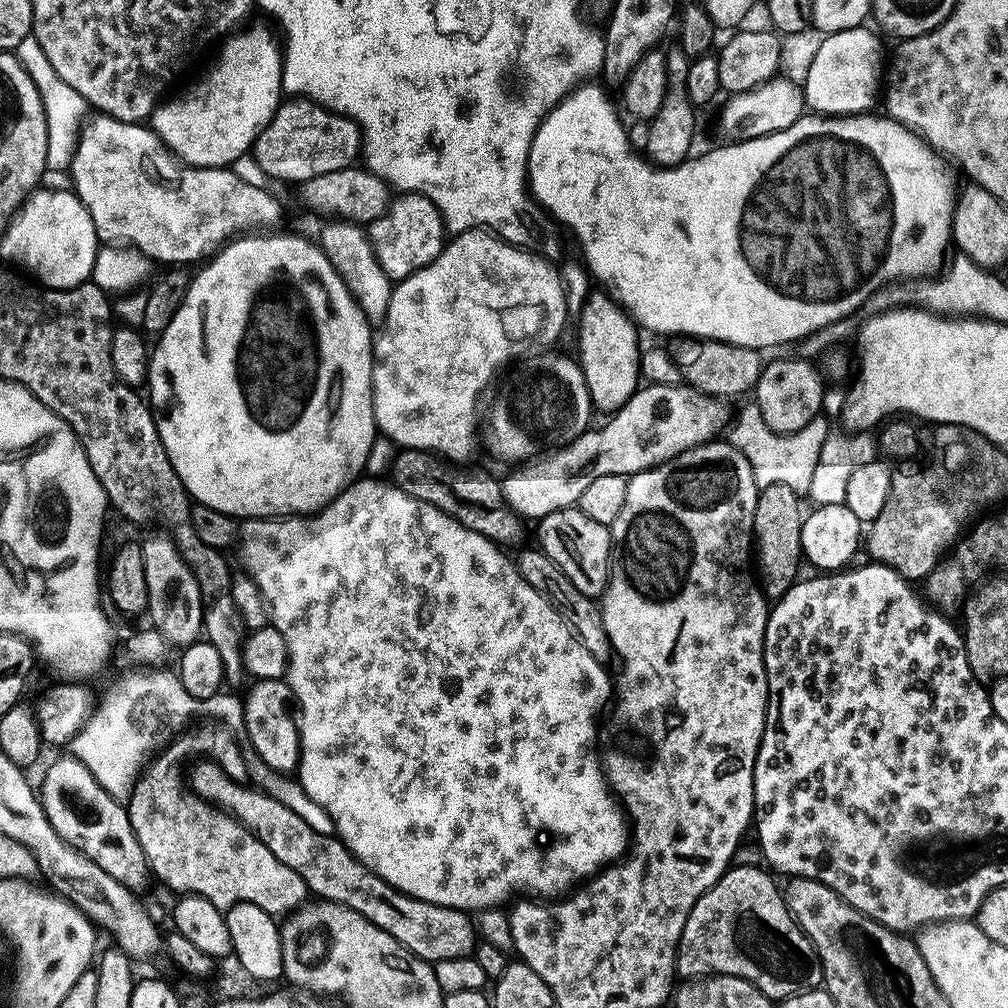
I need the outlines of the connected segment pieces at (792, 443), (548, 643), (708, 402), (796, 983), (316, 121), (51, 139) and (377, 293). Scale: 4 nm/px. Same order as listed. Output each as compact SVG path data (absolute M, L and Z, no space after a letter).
M748 402L737 414L728 436L726 432L726 440L743 454L746 462L750 462L757 489L781 484L790 486L790 490L798 494L806 494L810 490L810 481L814 479L814 466L818 466L822 446L830 431L826 416L815 416L809 424L802 426L802 430L785 434L770 430L770 426L766 426L766 418L762 418L760 407L754 402Z
M380 478L357 479L325 508L321 508L315 514L305 515L303 518L248 518L242 524L243 571L247 572L250 578L254 578L258 590L262 590L264 600L268 603L271 627L278 629L282 638L286 638L286 646L288 647L286 679L292 685L292 694L298 705L298 727L300 729L299 787L314 802L318 802L318 806L322 806L322 810L326 810L326 814L330 814L336 827L336 836L343 840L349 852L363 862L368 871L375 876L382 877L391 888L405 892L408 896L437 904L443 908L483 910L503 905L503 900L511 892L518 891L519 888L529 888L532 892L567 893L573 887L571 884L575 880L587 881L597 875L603 865L619 859L625 853L630 838L629 833L628 836L626 834L628 828L625 820L616 816L615 812L612 812L611 805L608 805L608 800L605 800L600 777L596 776L595 764L593 764L588 749L588 736L592 736L592 731L596 728L598 717L601 715L598 706L608 696L608 684L605 684L604 675L601 675L600 669L593 663L593 654L590 654L590 650L586 650L586 646L582 646L579 638L568 629L568 624L562 622L562 618L558 618L558 614L552 609L550 602L546 602L546 598L542 598L542 594L538 594L538 590L534 590L534 586L530 586L530 582L526 582L522 578L515 563L509 557L507 560L493 541L466 526L462 526L453 516L448 515L441 508L436 508L432 504L422 502L416 496L406 494L390 482L383 484L384 482Z
M648 382L637 387L635 394L609 419L612 421L609 424L601 423L596 428L600 436L604 436L604 448L596 452L596 460L604 460L604 464L592 464L592 468L596 468L592 476L606 478L606 474L614 474L631 478L637 472L645 472L647 468L657 468L659 464L665 464L667 460L682 455L686 450L715 441L724 422L724 408L720 404L723 403L717 397L706 396L687 386Z
M744 864L733 866L690 910L686 926L682 930L680 945L676 947L677 977L692 982L697 978L710 976L737 976L748 980L763 996L773 1002L779 1002L799 992L819 989L824 983L824 971L810 937L802 931L786 906L781 889L772 881L771 871L763 872L760 868L751 868Z
M296 98L291 102L281 103L272 116L271 122L260 131L250 152L251 155L256 155L257 166L266 175L273 176L276 180L303 182L310 178L318 178L318 174L330 174L334 170L353 167L362 152L362 133L355 120L349 120L339 112L330 112L318 104L313 104L307 98Z
M29 34L14 49L14 55L26 70L30 82L34 82L44 107L46 130L48 131L48 145L46 146L47 171L49 173L67 173L72 166L72 155L76 152L79 130L86 118L84 111L89 111L90 105L84 101L82 94L78 94L78 90L74 90L74 86L70 86L67 82L62 82L62 78L58 78L58 70L54 70L54 66L50 66L50 58L46 58L42 46L38 46L38 42L32 35Z
M336 218L320 232L318 243L324 249L326 258L332 263L336 272L344 279L344 284L364 312L369 322L383 321L388 314L394 282L382 270L376 257L369 233L357 221L349 218Z

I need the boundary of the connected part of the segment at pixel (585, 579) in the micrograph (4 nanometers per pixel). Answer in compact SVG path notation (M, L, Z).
M573 506L546 514L538 520L540 526L539 547L554 561L578 586L582 594L593 598L599 597L608 584L608 570L612 555L612 537L607 524L594 522L594 518L586 518L579 507Z

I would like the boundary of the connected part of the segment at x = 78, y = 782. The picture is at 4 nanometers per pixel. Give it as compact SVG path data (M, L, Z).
M65 754L61 760L56 760L44 772L44 781L38 786L38 799L44 806L44 813L54 826L54 830L69 844L72 848L78 849L86 858L94 860L110 878L114 878L118 883L125 884L127 888L139 890L144 884L144 879L149 879L150 869L148 859L144 856L142 846L132 829L132 823L128 817L128 809L121 801L116 800L90 774L90 770L81 760Z

